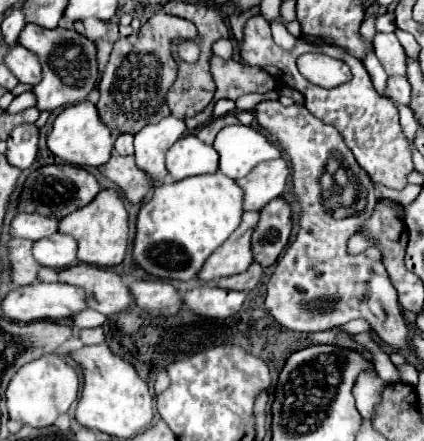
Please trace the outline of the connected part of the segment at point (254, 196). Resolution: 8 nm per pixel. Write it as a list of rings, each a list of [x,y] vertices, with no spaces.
[[[278,157],[260,163],[248,177],[236,183],[244,189],[244,211],[260,211],[268,201],[282,195],[290,179],[290,165],[286,159]]]

